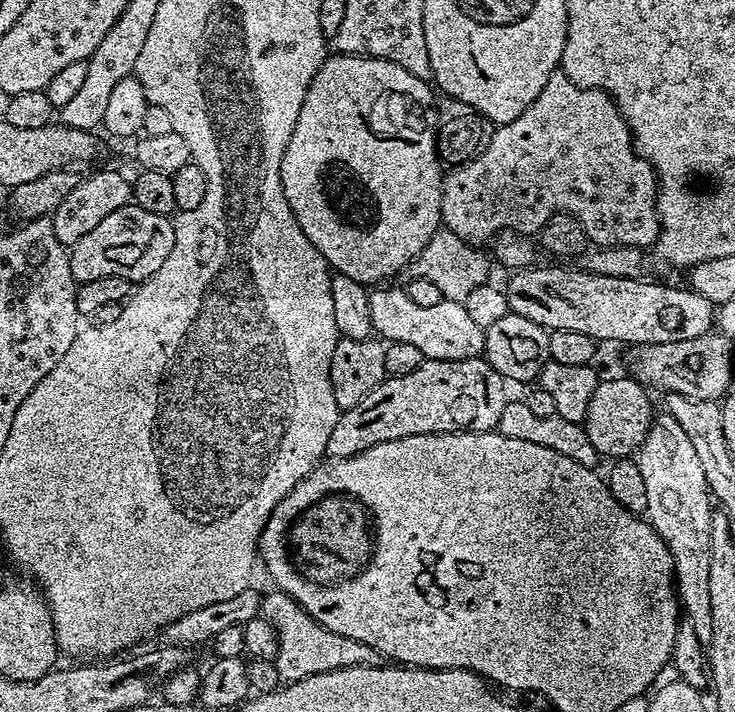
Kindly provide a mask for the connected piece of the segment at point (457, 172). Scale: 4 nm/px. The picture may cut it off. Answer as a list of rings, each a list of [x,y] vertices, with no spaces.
[[[562,70],[549,72],[546,86],[540,88],[540,93],[533,96],[531,102],[525,104],[524,109],[517,112],[512,120],[501,123],[497,128],[500,129],[495,129],[492,132],[490,142],[484,147],[482,154],[478,154],[473,160],[467,160],[464,164],[455,165],[449,171],[452,173],[447,173],[444,176],[440,219],[447,231],[458,234],[458,238],[467,240],[473,246],[480,246],[483,245],[483,240],[490,239],[489,241],[491,241],[501,234],[539,233],[540,227],[554,214],[568,212],[574,218],[578,218],[578,222],[582,222],[582,230],[586,230],[588,239],[593,245],[602,248],[639,248],[641,250],[651,249],[655,245],[656,239],[660,237],[660,216],[656,213],[656,190],[658,187],[656,171],[650,166],[650,162],[646,162],[637,154],[636,145],[632,143],[632,132],[608,93],[597,88],[578,86],[574,82],[570,82],[570,78],[566,78],[566,74]]]

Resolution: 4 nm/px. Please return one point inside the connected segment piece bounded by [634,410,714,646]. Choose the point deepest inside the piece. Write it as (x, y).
(679, 506)

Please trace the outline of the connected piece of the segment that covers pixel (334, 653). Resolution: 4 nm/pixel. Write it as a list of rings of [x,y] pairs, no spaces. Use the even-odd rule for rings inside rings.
[[[279,590],[264,592],[260,598],[260,615],[278,634],[277,654],[274,659],[281,681],[291,682],[310,678],[314,674],[326,674],[330,670],[342,670],[350,666],[373,666],[381,663],[380,653],[375,652],[366,642],[354,642],[354,638],[342,638],[342,634],[334,634],[334,630],[326,630],[290,594]]]

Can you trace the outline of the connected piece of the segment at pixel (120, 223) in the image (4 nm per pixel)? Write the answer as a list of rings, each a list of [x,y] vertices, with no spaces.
[[[130,202],[114,210],[114,214],[109,214],[103,222],[98,222],[90,234],[85,234],[78,238],[78,242],[70,245],[70,274],[77,285],[107,276],[139,282],[150,278],[150,274],[154,274],[154,270],[166,262],[170,250],[174,250],[173,221],[162,214],[150,214],[150,210],[142,210]]]

